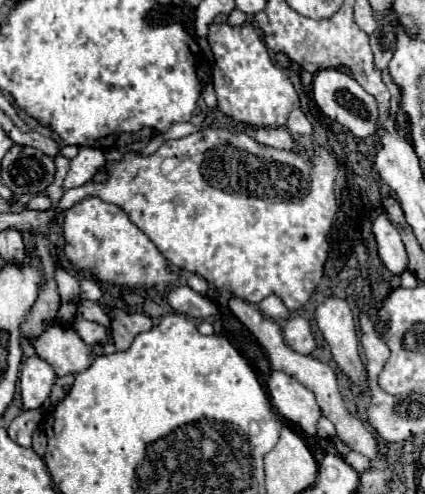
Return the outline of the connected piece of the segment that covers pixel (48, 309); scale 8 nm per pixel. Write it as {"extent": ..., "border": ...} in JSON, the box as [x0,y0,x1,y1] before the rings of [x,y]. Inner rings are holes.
{"extent":[21,279,61,357],"border":[[[49,279],[43,285],[37,301],[35,301],[27,319],[21,325],[22,337],[25,339],[25,341],[21,341],[23,357],[31,357],[33,355],[33,347],[27,343],[27,339],[33,337],[33,335],[39,335],[43,331],[45,323],[51,321],[57,315],[59,305],[61,305],[61,301],[59,301],[57,283],[53,283],[53,279]]]}

